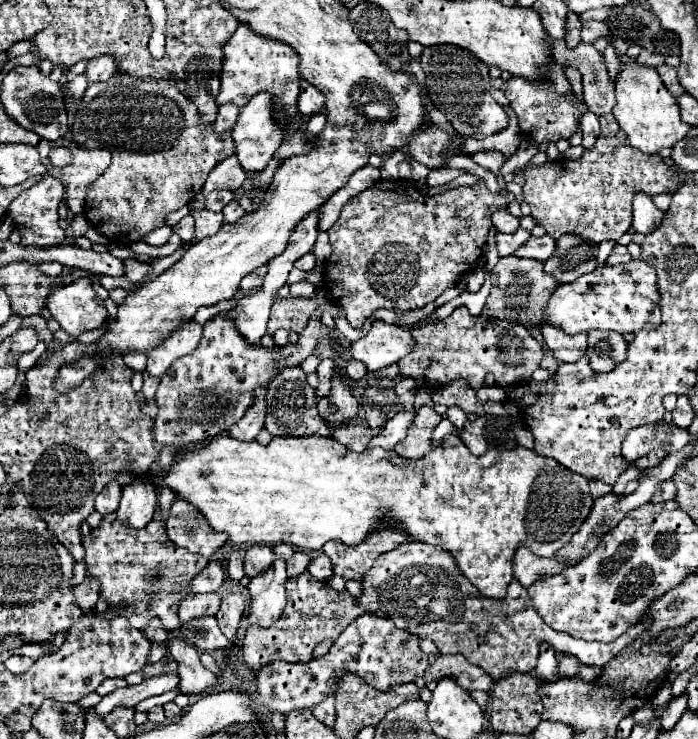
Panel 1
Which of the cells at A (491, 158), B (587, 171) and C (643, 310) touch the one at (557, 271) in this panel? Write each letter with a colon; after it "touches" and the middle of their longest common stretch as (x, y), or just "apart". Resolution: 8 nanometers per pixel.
A: apart
B: touches (578, 237)
C: touches (578, 276)

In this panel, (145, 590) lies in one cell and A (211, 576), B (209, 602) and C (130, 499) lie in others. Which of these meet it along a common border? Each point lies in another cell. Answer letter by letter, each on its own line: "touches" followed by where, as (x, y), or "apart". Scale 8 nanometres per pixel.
A: touches (194, 575)
B: touches (177, 609)
C: touches (132, 526)

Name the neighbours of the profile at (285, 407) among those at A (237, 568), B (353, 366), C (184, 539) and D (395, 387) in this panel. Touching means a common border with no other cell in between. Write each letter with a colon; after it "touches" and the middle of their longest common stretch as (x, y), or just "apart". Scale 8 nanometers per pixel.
A: apart
B: apart
C: apart
D: apart

